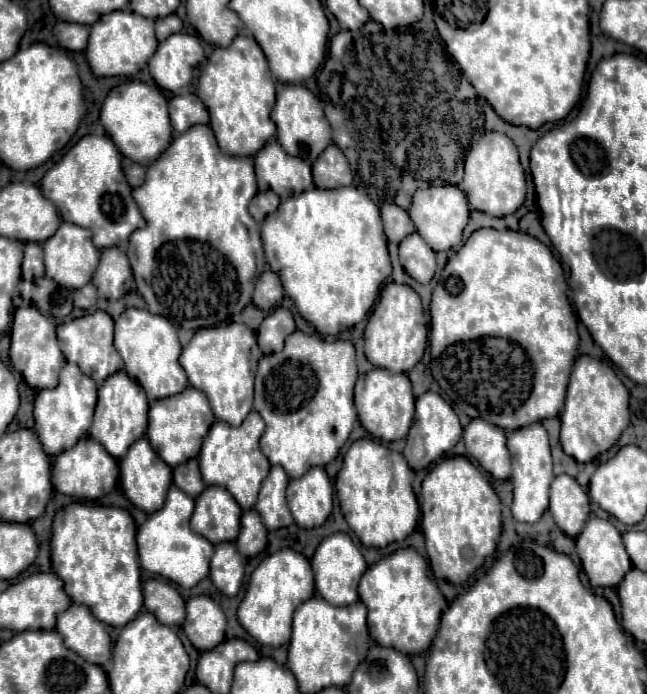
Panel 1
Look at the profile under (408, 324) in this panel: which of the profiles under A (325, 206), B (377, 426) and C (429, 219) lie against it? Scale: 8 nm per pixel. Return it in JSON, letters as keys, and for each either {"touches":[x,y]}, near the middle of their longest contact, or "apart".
{"A":{"touches":[376,300]},"B":{"touches":[390,370]},"C":"apart"}

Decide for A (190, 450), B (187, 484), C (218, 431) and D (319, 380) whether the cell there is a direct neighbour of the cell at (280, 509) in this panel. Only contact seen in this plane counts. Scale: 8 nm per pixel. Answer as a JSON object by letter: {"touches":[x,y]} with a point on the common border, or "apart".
{"A":"apart","B":"apart","C":{"touches":[261,485]},"D":{"touches":[283,469]}}

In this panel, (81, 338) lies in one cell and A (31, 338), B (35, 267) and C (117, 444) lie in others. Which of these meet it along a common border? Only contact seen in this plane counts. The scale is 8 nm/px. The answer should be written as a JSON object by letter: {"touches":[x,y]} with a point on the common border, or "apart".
{"A":{"touches":[58,344]},"B":"apart","C":{"touches":[109,375]}}

